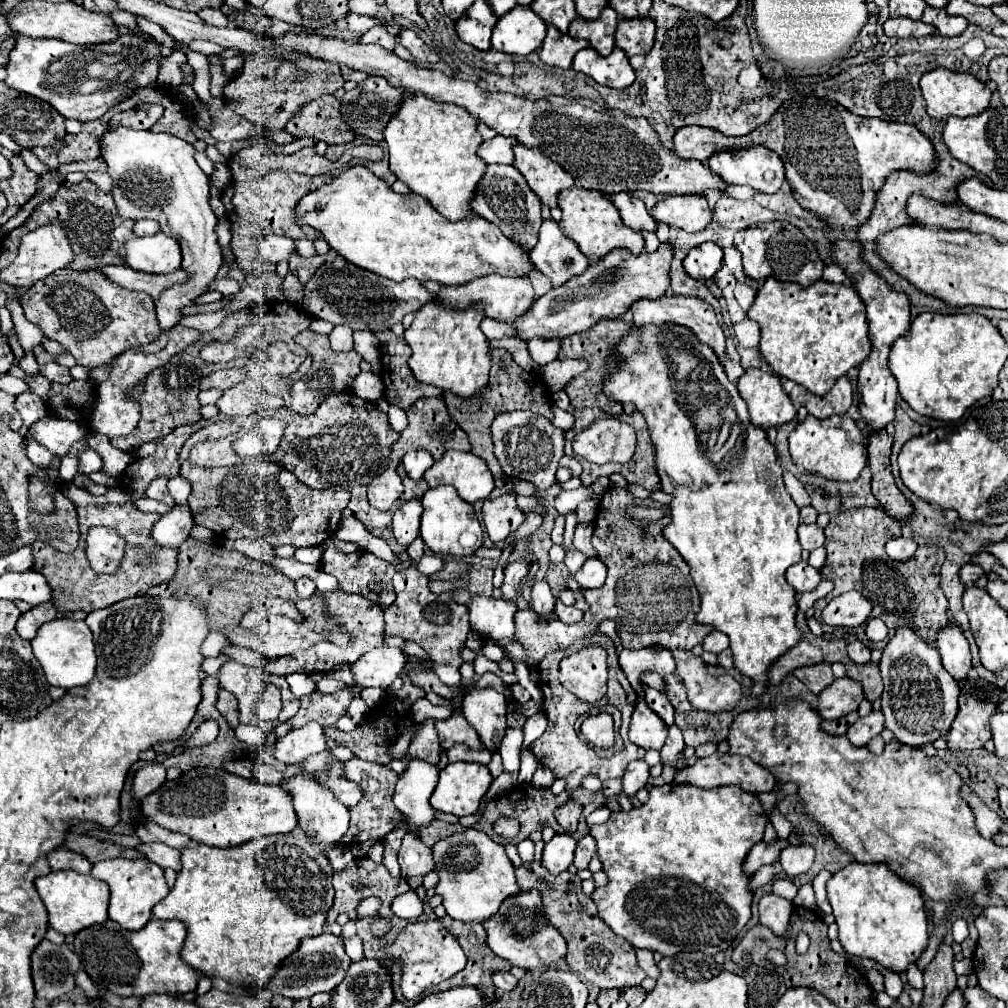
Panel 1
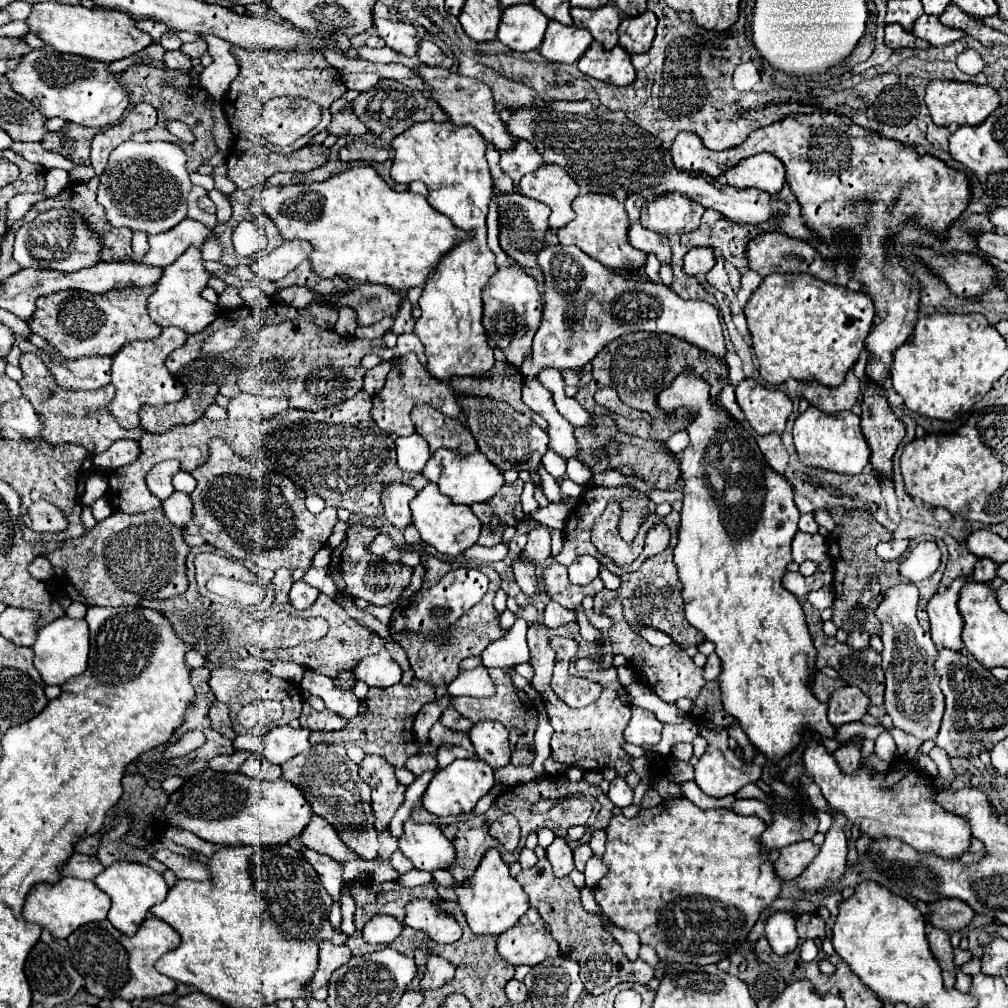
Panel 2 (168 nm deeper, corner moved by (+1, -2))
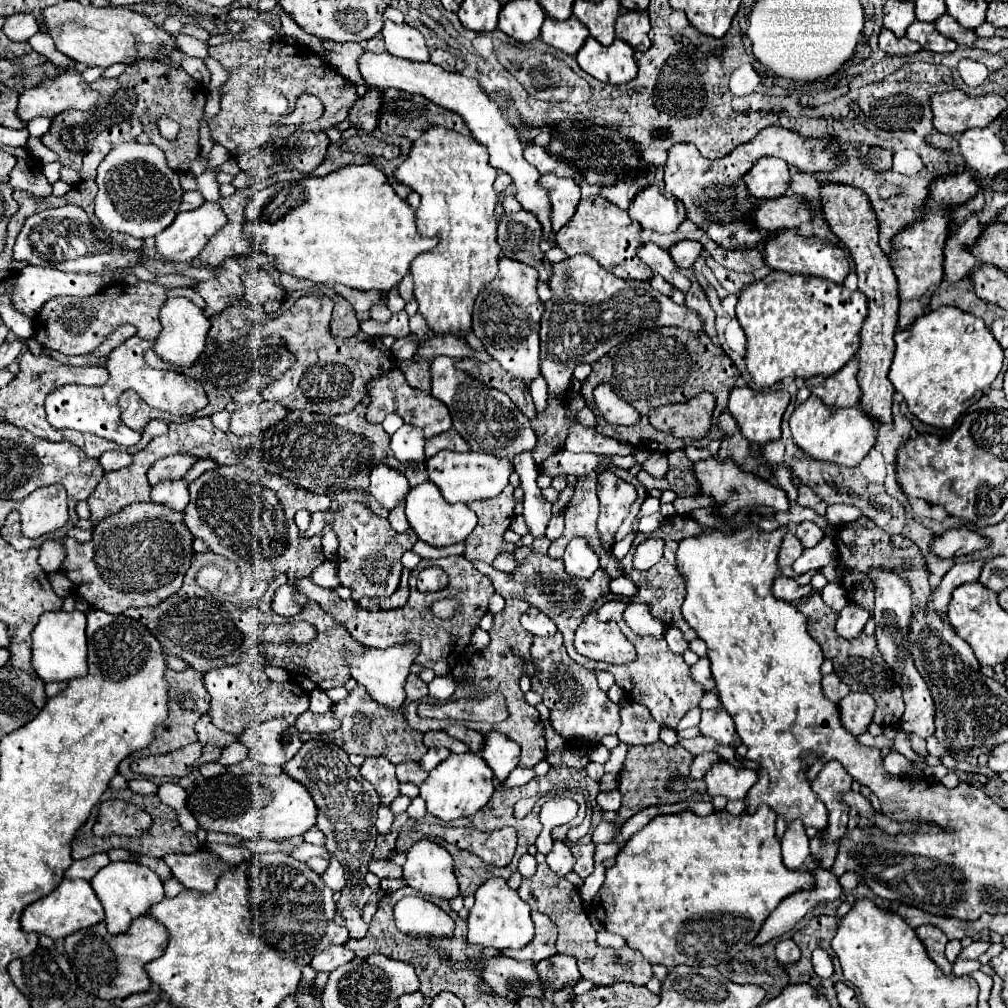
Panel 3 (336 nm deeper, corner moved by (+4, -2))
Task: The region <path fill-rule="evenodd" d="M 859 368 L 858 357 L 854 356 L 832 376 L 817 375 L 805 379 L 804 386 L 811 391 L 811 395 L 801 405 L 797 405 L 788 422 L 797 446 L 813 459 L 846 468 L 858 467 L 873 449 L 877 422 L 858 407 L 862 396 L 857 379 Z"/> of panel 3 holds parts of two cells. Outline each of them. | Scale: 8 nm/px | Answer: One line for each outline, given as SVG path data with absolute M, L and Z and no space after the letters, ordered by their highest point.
M854 356L832 376L812 376L805 379L804 386L827 406L849 408L858 405L862 396L857 379L859 368L858 357Z
M810 395L805 402L797 405L788 422L794 441L808 456L846 468L858 467L873 449L877 437L877 422L858 405L830 407L815 395Z

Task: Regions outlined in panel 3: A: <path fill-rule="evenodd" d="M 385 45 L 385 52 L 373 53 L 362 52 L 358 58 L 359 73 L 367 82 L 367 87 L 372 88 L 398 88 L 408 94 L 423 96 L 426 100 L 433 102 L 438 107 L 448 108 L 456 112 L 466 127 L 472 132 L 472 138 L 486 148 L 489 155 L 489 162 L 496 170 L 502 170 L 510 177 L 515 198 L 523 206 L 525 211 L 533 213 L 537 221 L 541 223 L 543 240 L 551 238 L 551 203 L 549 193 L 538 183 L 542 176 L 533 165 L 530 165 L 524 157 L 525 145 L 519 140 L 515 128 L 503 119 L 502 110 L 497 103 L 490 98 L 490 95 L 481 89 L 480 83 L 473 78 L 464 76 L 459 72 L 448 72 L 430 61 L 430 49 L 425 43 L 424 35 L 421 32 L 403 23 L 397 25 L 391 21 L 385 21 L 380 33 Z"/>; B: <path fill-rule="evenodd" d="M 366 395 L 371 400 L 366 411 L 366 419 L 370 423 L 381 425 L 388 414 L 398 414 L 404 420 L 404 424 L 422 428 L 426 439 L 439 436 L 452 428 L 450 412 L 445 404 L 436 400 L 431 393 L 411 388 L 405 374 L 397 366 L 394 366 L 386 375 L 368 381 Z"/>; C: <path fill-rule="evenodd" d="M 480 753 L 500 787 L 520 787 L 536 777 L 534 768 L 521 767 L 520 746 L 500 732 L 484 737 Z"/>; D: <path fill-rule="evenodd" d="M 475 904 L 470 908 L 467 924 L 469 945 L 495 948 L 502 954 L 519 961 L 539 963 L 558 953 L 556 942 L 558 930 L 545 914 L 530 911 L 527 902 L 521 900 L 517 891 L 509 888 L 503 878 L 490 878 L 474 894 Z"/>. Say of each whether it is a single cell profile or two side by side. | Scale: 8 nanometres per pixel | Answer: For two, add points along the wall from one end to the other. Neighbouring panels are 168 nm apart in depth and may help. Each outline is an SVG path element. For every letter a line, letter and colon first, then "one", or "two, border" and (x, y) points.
A: two, border (385, 51), (407, 59), (429, 61)
B: one
C: two, border (519, 765), (508, 774), (505, 781), (497, 784)
D: two, border (530, 911), (533, 924), (533, 936), (530, 941), (523, 947), (506, 948), (503, 951)

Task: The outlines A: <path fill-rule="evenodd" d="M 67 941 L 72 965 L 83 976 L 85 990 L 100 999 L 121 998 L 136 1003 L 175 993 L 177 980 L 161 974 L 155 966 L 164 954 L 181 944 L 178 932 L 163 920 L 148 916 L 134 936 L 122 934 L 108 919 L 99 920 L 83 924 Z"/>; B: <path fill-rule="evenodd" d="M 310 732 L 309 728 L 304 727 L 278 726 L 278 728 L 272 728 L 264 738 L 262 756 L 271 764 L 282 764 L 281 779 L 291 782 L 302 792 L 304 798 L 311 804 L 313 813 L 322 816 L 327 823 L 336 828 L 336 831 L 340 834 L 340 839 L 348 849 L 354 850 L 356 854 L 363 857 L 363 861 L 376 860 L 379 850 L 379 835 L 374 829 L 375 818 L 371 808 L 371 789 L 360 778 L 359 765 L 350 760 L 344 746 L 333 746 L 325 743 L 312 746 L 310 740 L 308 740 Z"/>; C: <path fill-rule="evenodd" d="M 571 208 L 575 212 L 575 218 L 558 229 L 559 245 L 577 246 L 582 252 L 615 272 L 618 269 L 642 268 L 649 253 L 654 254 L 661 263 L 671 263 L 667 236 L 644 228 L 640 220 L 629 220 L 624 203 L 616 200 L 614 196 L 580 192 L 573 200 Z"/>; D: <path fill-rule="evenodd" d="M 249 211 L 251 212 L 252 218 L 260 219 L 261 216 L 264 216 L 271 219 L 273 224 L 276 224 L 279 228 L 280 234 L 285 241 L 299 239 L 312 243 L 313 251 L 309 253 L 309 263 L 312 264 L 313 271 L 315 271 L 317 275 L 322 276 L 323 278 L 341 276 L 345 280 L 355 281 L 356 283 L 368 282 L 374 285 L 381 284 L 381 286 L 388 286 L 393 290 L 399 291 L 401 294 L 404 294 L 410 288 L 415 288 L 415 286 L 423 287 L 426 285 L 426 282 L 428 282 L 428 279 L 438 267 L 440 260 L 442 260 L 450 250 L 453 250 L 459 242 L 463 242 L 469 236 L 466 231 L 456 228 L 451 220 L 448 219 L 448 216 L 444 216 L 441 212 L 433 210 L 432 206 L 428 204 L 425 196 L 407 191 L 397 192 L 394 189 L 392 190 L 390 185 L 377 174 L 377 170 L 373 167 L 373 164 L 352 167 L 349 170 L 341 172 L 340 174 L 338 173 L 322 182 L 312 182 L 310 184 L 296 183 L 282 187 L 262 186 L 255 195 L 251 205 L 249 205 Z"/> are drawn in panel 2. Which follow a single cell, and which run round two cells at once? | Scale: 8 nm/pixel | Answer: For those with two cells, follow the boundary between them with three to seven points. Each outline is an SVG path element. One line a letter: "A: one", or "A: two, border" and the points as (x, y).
A: one
B: two, border (311, 745), (305, 751), (294, 755), (282, 764)
C: two, border (629, 220), (626, 234), (627, 240), (633, 247), (640, 249), (646, 254)
D: one

